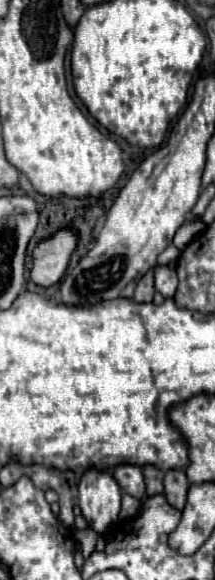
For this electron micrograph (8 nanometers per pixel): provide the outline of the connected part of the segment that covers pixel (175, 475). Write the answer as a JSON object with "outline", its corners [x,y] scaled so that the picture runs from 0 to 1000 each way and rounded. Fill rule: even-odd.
{"outline":[[[777,810],[777,817],[767,817],[767,855],[805,876],[823,876],[823,879],[860,876],[879,838],[888,834],[870,828],[860,810]]]}

